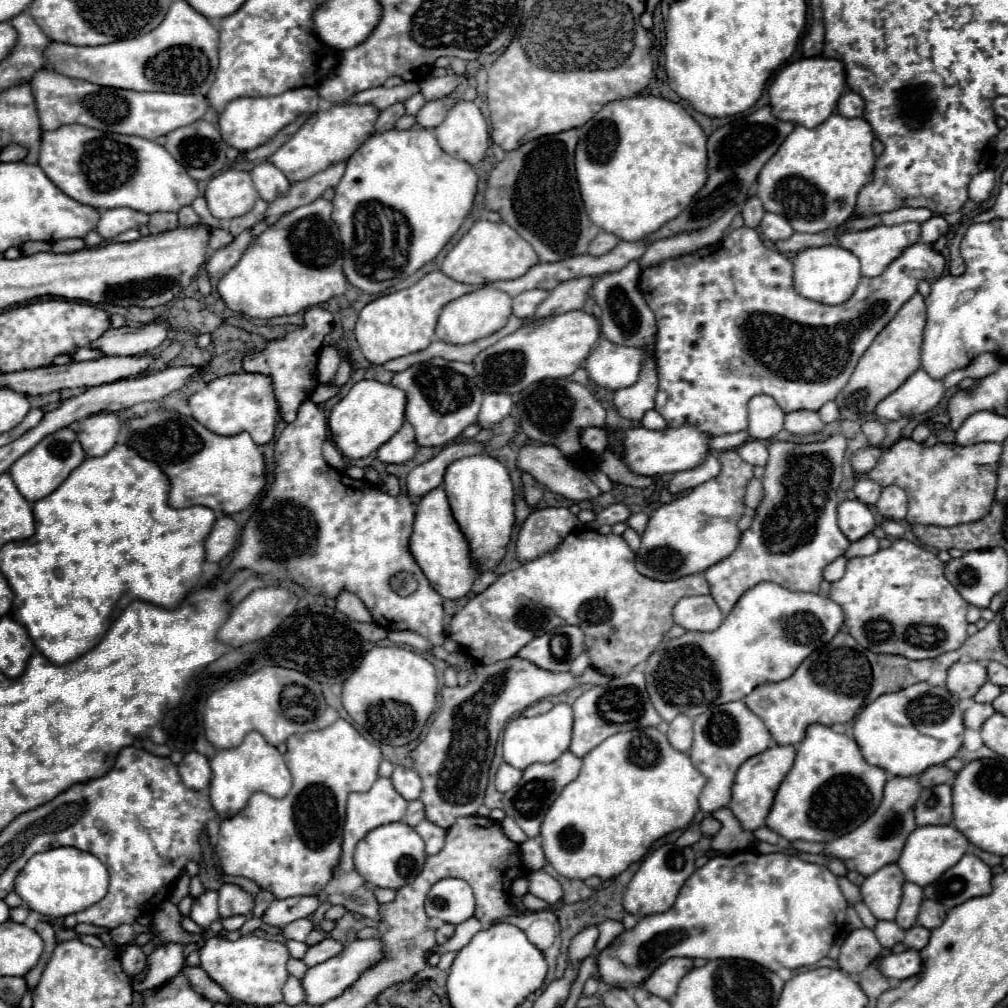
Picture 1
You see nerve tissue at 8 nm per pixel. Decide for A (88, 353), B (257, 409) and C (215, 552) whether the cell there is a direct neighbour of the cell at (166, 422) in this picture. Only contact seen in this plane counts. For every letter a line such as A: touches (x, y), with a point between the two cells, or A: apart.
A: apart
B: touches (219, 433)
C: touches (225, 514)

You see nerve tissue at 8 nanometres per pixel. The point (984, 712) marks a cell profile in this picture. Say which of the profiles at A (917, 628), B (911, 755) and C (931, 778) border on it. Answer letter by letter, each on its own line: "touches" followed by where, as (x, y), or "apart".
A: apart
B: touches (962, 718)
C: apart

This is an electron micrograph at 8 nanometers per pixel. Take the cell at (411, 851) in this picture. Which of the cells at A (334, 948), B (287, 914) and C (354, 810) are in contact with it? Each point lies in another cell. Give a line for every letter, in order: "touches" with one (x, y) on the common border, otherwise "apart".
A: apart
B: apart
C: touches (366, 834)

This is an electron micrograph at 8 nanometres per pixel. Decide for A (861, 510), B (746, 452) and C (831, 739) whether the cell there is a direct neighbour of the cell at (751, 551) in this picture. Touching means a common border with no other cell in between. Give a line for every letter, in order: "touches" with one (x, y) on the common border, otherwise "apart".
A: touches (838, 525)
B: touches (767, 454)
C: apart

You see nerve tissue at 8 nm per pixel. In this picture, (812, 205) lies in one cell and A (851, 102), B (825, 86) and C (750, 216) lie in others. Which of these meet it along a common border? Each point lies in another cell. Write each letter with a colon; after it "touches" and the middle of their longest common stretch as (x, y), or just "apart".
A: touches (846, 116)
B: touches (818, 124)
C: touches (760, 201)

